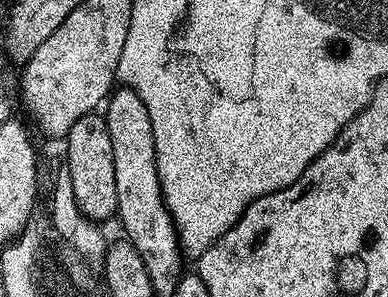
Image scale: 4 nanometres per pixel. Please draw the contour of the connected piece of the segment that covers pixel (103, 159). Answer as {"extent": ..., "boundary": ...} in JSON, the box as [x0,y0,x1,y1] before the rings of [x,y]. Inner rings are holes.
{"extent":[64,111,118,221],"boundary":[[[97,111],[77,118],[64,137],[64,165],[72,178],[72,189],[78,211],[87,221],[106,220],[118,211],[116,198],[116,162],[112,162],[112,137],[108,134],[105,115]]]}

